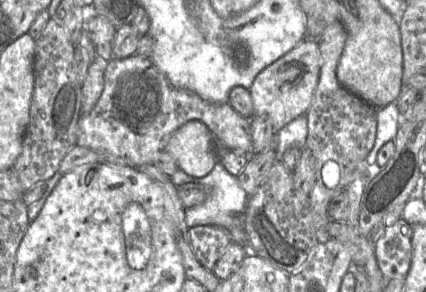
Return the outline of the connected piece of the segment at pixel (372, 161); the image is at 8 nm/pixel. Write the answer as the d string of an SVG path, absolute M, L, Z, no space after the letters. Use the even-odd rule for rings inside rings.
M396 102L377 108L377 118L375 143L366 158L371 166L377 166L376 160L379 150L386 142L395 139L402 121Z

